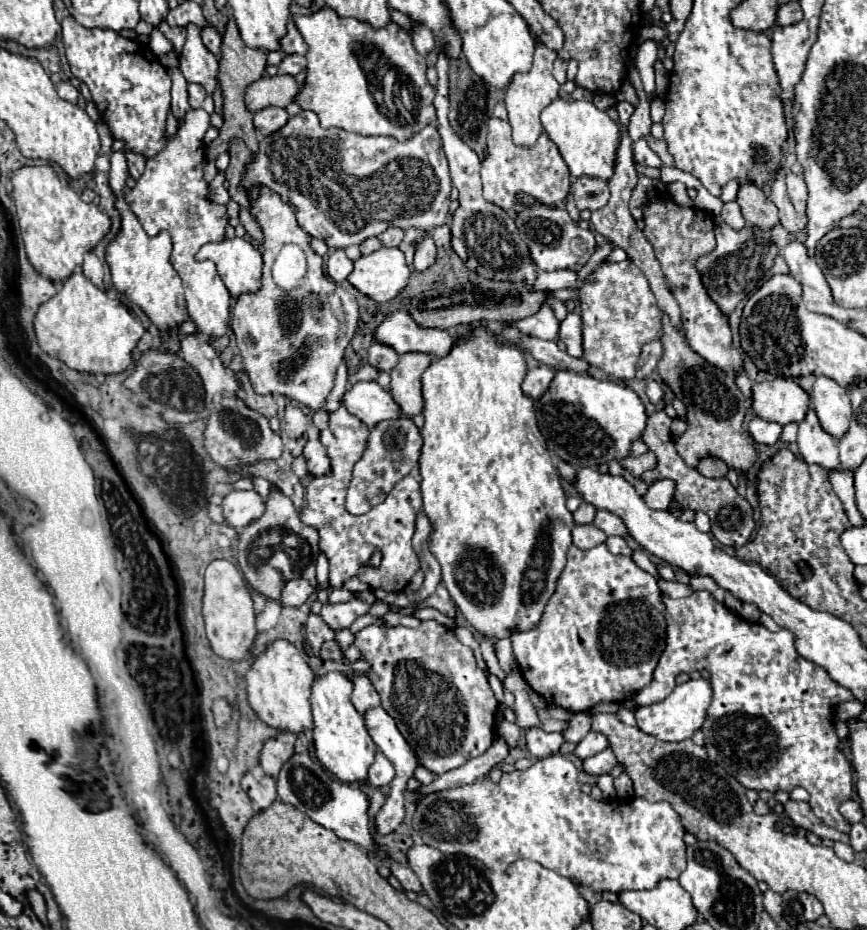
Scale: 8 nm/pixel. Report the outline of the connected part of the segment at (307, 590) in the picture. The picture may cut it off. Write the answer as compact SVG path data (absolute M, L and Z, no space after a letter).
M296 578L286 582L286 586L282 588L282 596L280 602L282 606L300 606L308 600L308 596L314 592L314 586L304 580L304 578Z

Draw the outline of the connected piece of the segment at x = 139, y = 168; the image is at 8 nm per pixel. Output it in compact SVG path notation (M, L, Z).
M128 152L126 154L126 160L128 160L128 172L134 180L138 180L144 172L144 164L146 164L146 158L142 154L134 154L134 152Z

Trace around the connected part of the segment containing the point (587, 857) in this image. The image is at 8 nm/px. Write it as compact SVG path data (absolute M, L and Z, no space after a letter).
M552 754L548 758L542 758L542 760L538 760L534 766L530 766L524 772L514 770L510 774L502 774L500 782L496 782L496 784L490 778L482 778L482 780L476 780L474 784L468 784L468 786L458 786L458 788L452 788L452 790L442 790L442 792L428 794L426 798L422 798L418 802L416 812L414 812L412 826L414 826L414 830L418 832L418 836L422 838L424 844L434 846L434 848L438 848L438 850L442 850L446 854L460 852L460 854L478 858L490 870L500 872L500 870L506 870L512 862L516 862L520 858L528 858L528 860L534 860L538 864L542 864L544 868L550 868L550 870L558 872L560 876L566 876L566 878L570 878L574 882L584 884L584 886L590 886L596 892L604 892L604 890L610 890L610 892L620 892L620 890L648 890L648 888L654 888L656 882L662 880L662 878L678 878L680 872L686 868L686 844L682 840L684 838L684 828L680 824L680 816L676 814L676 810L668 802L648 802L644 798L610 800L610 802L594 800L588 794L582 794L580 782L578 782L578 768L566 756L562 756L562 754Z

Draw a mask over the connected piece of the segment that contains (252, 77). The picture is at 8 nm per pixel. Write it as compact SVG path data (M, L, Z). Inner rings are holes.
M228 18L226 24L226 32L222 36L222 50L220 50L220 72L218 72L218 84L222 90L222 98L224 98L224 106L222 106L222 116L224 116L224 126L220 128L220 136L216 140L206 145L206 159L214 162L216 158L228 150L228 144L232 138L242 138L246 142L246 146L252 152L258 152L258 138L252 126L252 112L246 110L244 106L244 90L248 84L256 82L258 78L262 78L266 70L266 54L262 50L250 48L242 42L240 34L238 34L238 26L232 18Z

